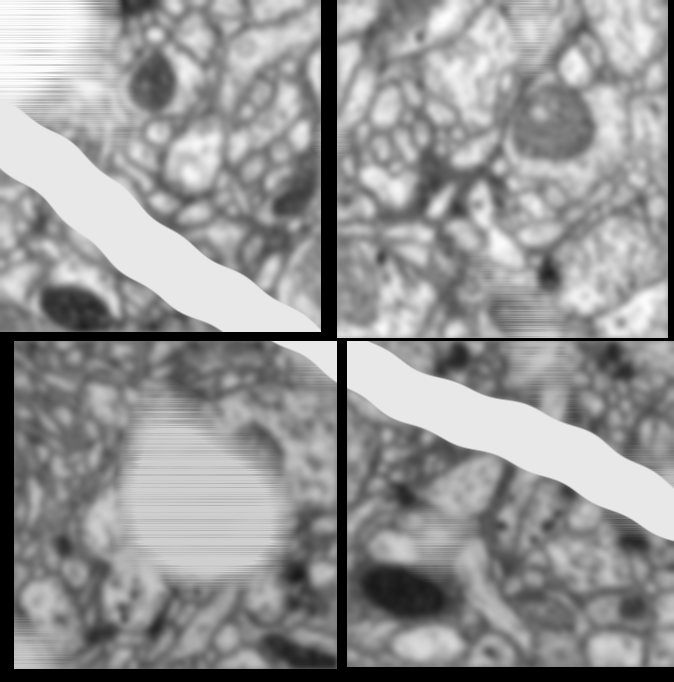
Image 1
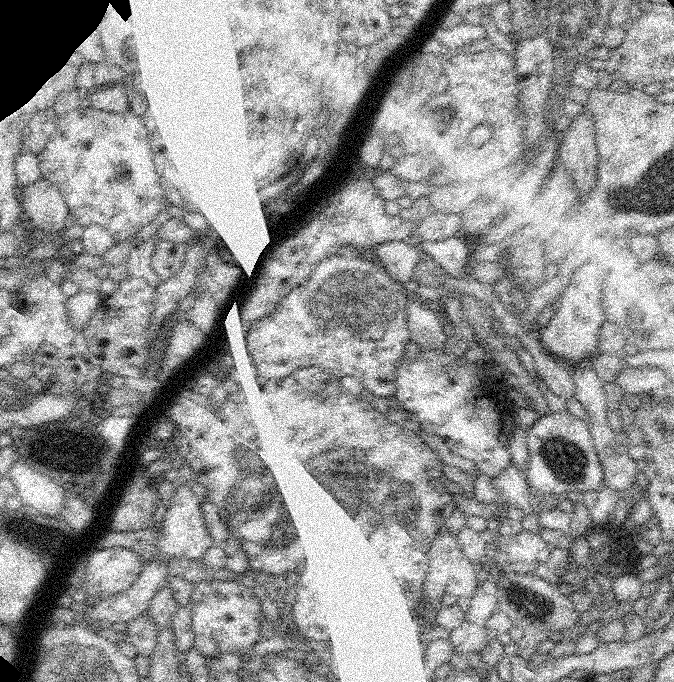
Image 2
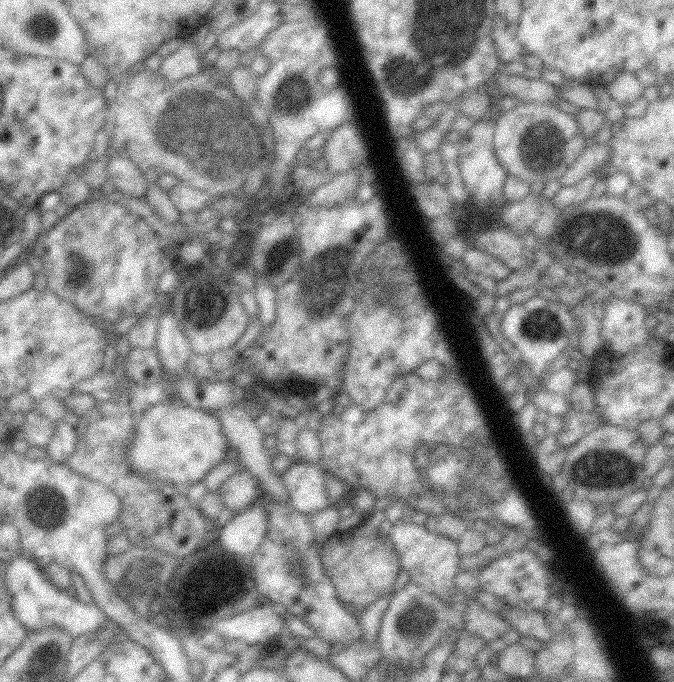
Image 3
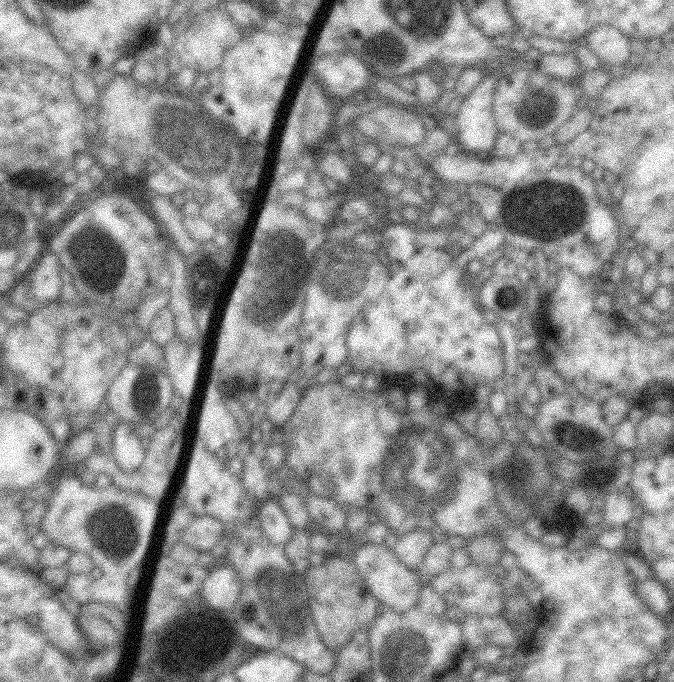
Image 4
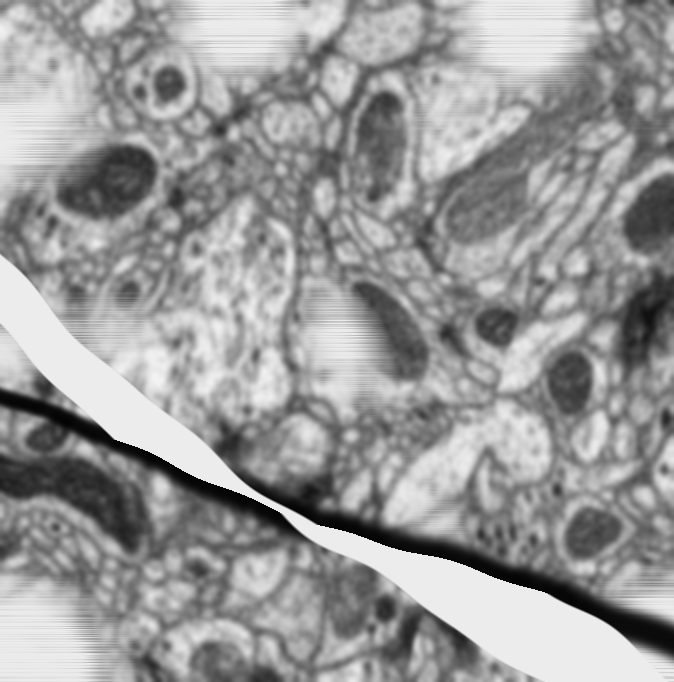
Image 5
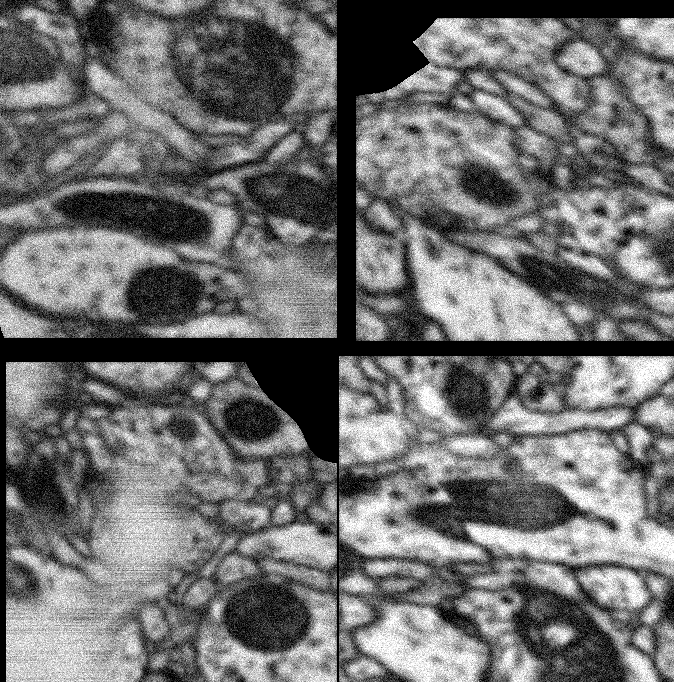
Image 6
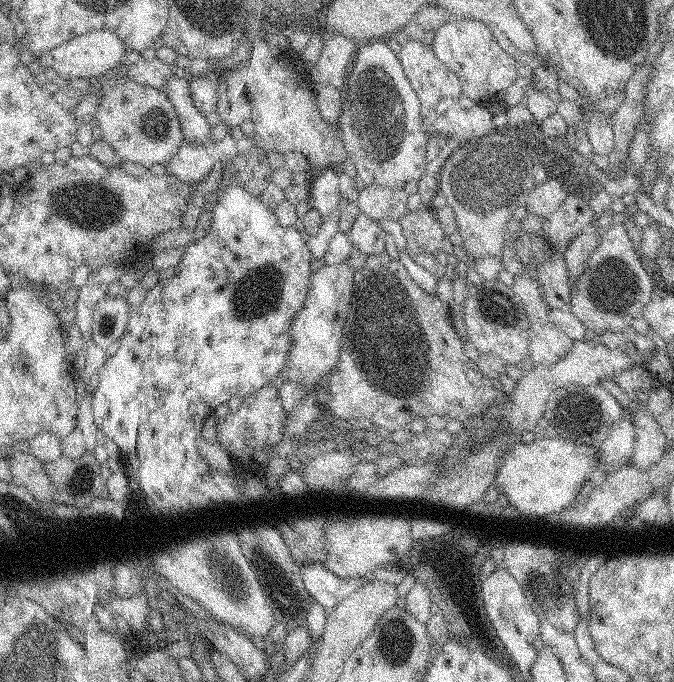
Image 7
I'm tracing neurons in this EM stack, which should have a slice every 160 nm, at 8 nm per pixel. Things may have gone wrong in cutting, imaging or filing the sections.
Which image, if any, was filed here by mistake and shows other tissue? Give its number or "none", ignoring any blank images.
6

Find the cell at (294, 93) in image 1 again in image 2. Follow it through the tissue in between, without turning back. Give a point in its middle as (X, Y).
(526, 260)

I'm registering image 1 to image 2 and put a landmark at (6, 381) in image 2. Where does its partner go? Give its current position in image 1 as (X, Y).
(533, 591)

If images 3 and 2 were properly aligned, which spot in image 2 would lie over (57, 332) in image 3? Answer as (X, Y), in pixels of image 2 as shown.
(126, 172)

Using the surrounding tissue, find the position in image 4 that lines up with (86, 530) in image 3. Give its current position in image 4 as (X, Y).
(120, 580)

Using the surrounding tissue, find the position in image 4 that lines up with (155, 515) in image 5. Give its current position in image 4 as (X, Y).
(456, 498)

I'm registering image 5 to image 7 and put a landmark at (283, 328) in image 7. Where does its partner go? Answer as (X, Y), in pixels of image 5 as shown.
(292, 333)

